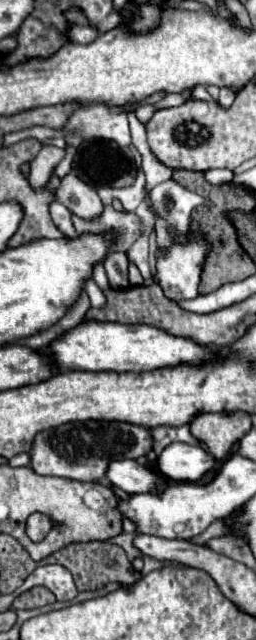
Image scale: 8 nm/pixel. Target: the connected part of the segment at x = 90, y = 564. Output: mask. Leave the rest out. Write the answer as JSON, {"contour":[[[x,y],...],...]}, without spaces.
{"contour":[[[89,541],[89,543],[71,543],[73,547],[63,547],[61,551],[45,557],[39,563],[59,563],[63,565],[75,579],[75,585],[79,591],[95,591],[111,581],[119,581],[123,585],[131,585],[139,579],[139,573],[133,569],[133,565],[127,561],[125,551],[119,545],[107,543],[107,541]]]}

